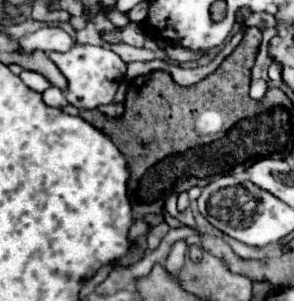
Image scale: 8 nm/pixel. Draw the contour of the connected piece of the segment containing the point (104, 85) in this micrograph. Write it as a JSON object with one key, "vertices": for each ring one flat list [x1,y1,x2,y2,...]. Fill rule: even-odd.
{"vertices":[[77,44,67,54,49,52,49,58,57,64,61,74,67,78,65,98,69,100,69,104,77,108,89,108,91,106,89,100,93,100,93,108,111,104,121,80,125,78,125,62,115,52,101,48,101,46,87,46,87,44,79,46]]}

